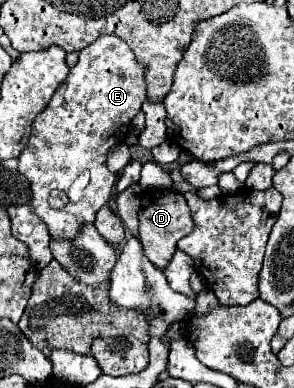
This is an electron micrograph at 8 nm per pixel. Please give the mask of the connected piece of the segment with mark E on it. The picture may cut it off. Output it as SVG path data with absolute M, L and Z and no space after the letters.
M102 35L80 51L80 61L76 67L70 69L70 75L56 89L56 95L50 99L48 107L34 119L30 141L18 157L18 171L30 183L30 207L48 225L50 237L74 239L84 225L94 223L96 211L108 203L116 175L108 171L106 155L110 147L122 141L122 133L128 133L130 121L136 113L140 113L140 107L146 99L144 75L146 67L136 61L126 41L116 35Z

